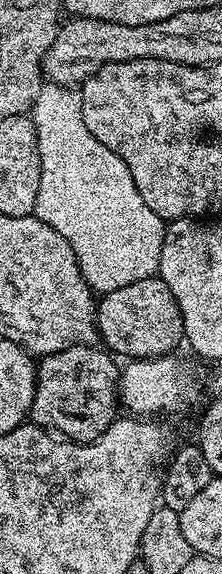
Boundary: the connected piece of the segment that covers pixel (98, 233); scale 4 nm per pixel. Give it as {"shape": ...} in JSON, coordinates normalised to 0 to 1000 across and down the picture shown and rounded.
{"shape":[[[203,143],[153,176],[135,206],[171,239],[180,268],[180,314],[153,373],[315,425],[396,498],[419,509],[473,514],[514,503],[550,503],[550,497],[604,497],[604,490],[689,484],[721,470],[743,383],[721,382],[658,350],[640,350],[640,336],[622,336],[622,322],[604,322],[568,280],[550,280],[532,267],[495,267],[495,260],[477,260],[477,253],[387,225],[356,157],[338,150],[275,152],[266,145]]]}

